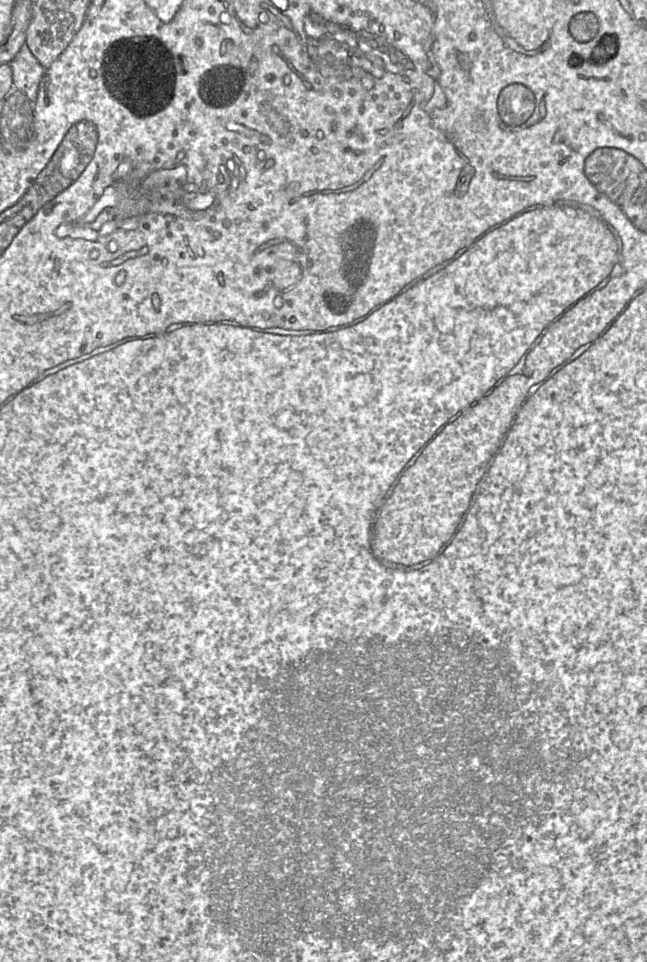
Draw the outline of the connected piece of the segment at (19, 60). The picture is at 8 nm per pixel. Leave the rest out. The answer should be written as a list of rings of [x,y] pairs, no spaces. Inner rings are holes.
[[[26,43],[21,46],[10,62],[10,66],[13,89],[22,91],[32,103],[35,103],[44,67],[35,58]]]

